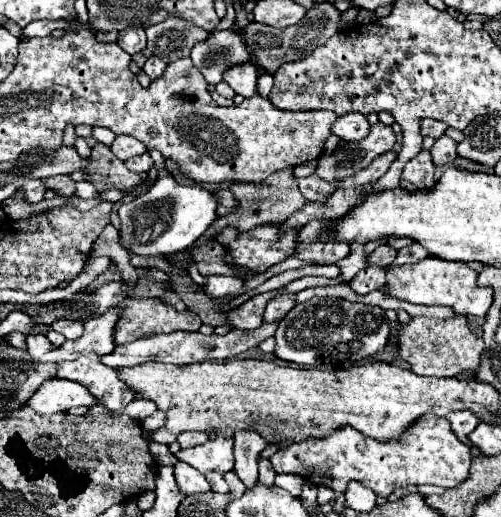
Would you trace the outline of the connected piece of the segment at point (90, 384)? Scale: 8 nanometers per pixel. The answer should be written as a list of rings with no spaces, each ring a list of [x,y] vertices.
[[[79,358],[75,362],[63,360],[57,364],[57,376],[87,386],[87,390],[95,398],[99,398],[103,406],[111,412],[123,408],[135,398],[135,394],[127,392],[127,386],[117,378],[117,372],[113,368],[107,368],[105,364],[95,360],[87,358]]]

